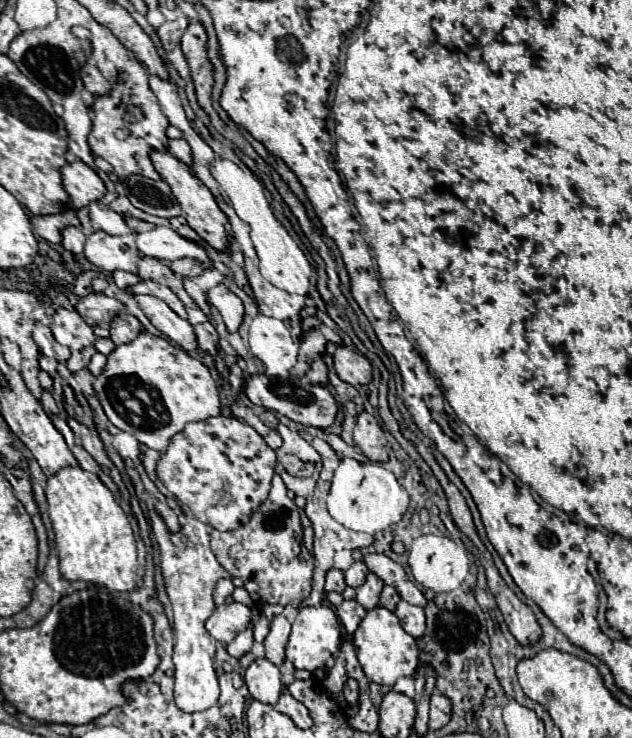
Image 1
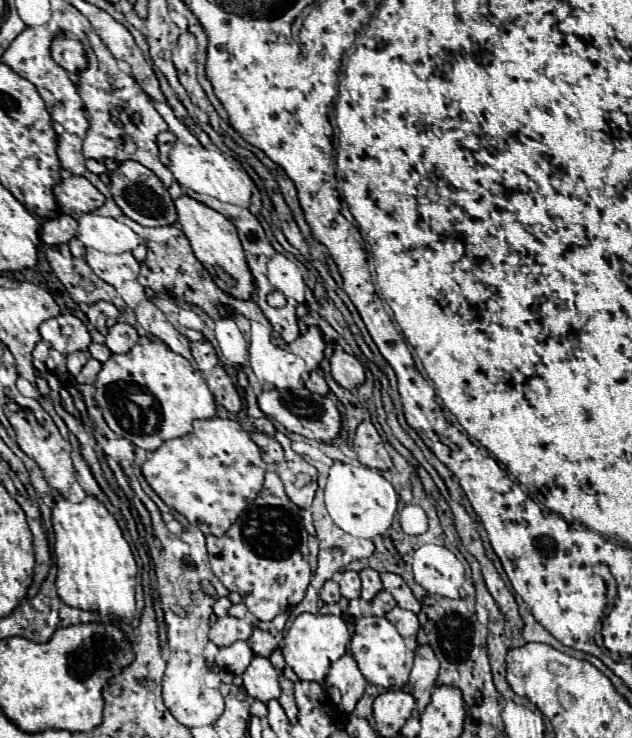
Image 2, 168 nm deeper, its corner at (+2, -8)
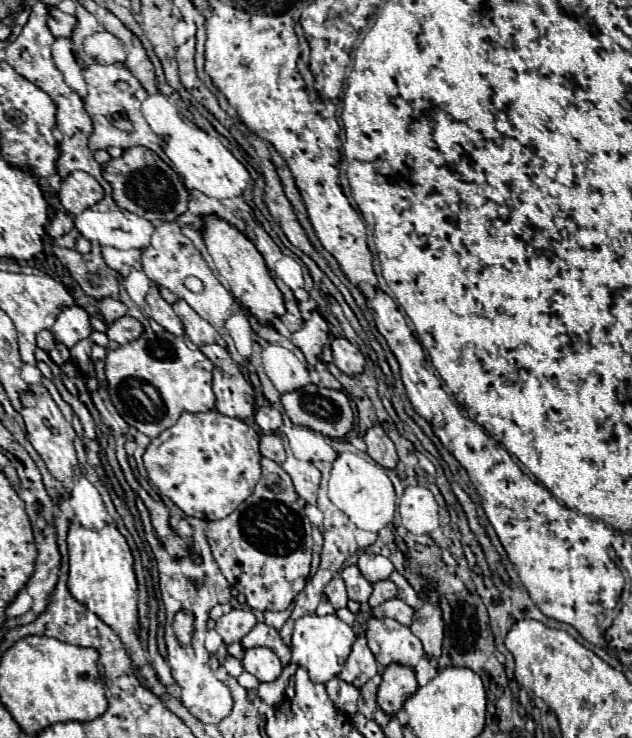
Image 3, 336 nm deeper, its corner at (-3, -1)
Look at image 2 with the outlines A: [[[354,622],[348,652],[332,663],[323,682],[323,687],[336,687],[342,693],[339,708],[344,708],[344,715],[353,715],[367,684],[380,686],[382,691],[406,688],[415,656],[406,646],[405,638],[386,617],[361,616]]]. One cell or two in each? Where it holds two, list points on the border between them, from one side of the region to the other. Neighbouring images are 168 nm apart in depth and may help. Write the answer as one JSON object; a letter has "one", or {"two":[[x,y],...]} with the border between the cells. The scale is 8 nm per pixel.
{"A":{"two":[[348,652],[357,667],[367,683]]}}

